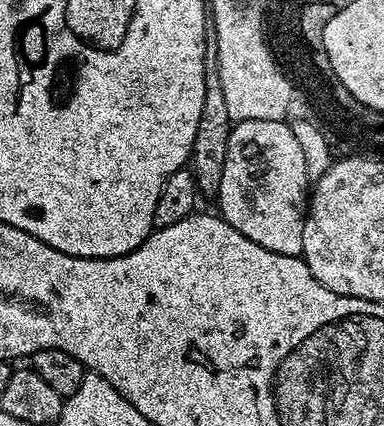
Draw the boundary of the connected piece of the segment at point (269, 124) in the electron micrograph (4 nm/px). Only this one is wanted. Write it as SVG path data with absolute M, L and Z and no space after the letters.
M286 119L240 120L232 127L217 204L218 215L227 220L229 226L241 230L249 242L257 242L257 246L265 246L265 250L273 250L277 254L302 257L303 231L309 207L309 181L305 154L301 154L301 146L297 138L293 138L293 130Z

